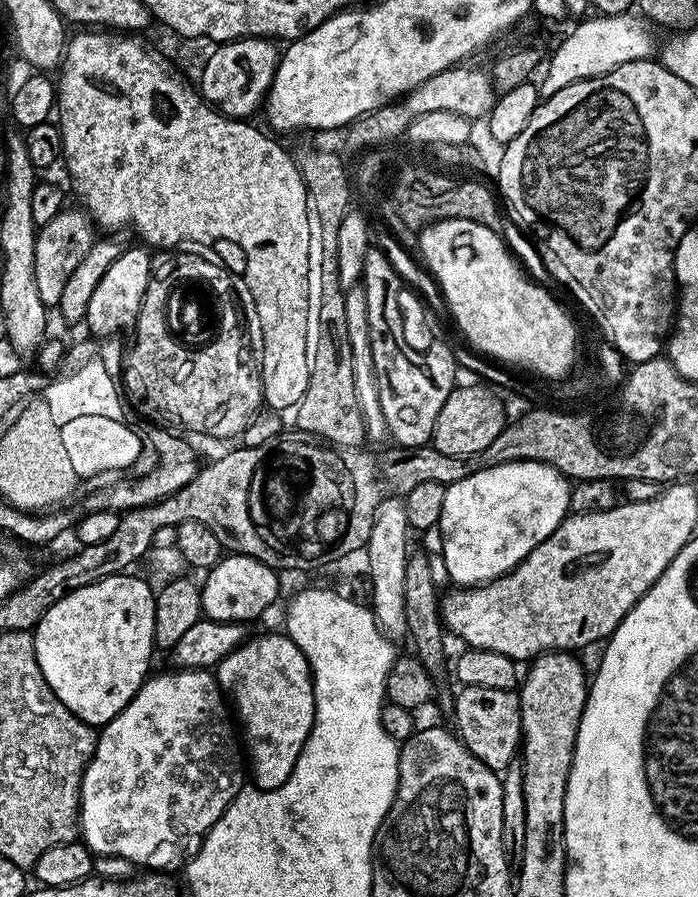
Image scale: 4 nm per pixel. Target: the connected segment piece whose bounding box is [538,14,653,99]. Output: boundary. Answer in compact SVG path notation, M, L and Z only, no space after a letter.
M592 14L581 19L577 24L580 25L557 46L556 53L553 51L547 57L546 67L548 66L548 69L544 72L544 80L539 81L538 84L543 99L558 94L558 90L570 86L575 80L601 76L626 62L647 60L653 55L651 32L653 29L649 21L639 14L623 16Z

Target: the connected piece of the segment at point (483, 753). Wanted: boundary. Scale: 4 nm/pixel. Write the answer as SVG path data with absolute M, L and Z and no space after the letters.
M487 686L461 687L454 696L456 725L454 731L460 740L491 772L503 774L510 765L517 763L522 748L522 714L519 691L490 690Z

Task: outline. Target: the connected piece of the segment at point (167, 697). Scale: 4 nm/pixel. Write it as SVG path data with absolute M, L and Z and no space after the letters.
M202 668L171 671L149 675L130 703L99 729L96 749L80 783L79 835L97 857L117 856L133 866L155 865L152 863L160 852L210 831L226 806L245 787L242 740L215 675Z

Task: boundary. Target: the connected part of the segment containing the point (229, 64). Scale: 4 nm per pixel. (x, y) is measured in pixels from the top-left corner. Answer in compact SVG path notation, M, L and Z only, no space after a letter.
M258 36L221 43L204 66L198 83L200 94L229 118L248 118L251 112L259 113L282 55L281 49L275 46L271 39Z

